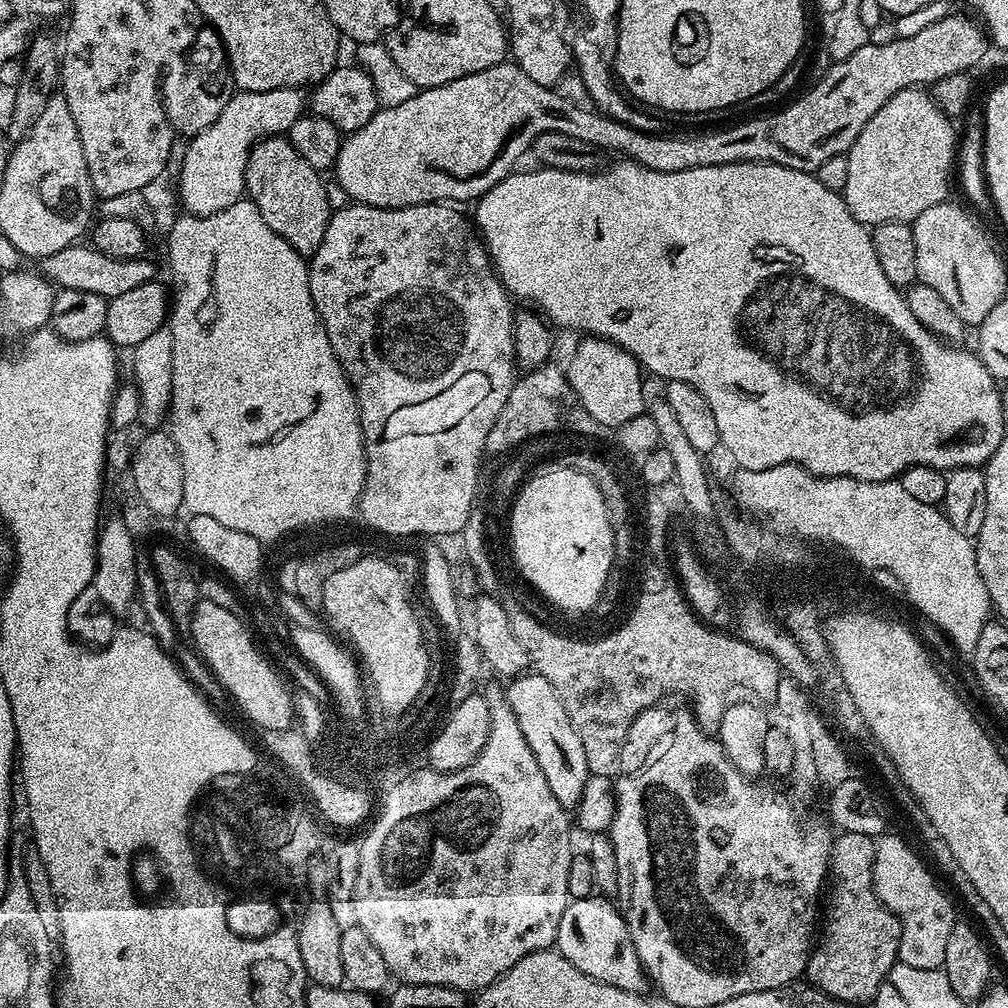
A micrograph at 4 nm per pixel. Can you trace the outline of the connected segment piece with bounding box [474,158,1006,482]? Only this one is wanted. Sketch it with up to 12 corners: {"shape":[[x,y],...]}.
{"shape":[[516,170],[517,301],[694,386],[743,470],[1006,438],[813,173]]}

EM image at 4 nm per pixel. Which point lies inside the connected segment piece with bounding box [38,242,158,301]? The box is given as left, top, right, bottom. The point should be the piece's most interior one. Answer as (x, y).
(79, 267)

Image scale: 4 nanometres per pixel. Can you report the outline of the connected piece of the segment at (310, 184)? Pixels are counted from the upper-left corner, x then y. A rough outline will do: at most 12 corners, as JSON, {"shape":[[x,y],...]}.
{"shape":[[283,135],[250,150],[244,191],[310,258],[334,211],[321,173]]}

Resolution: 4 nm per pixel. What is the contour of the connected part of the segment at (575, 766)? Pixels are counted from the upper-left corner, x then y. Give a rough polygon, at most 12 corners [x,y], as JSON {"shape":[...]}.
{"shape":[[521,674],[508,705],[554,798],[575,809],[585,747],[550,682]]}

